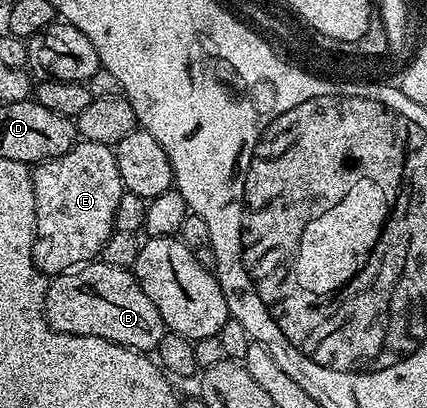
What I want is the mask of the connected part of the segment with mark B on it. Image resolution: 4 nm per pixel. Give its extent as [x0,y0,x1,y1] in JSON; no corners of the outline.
[42,262,166,354]

